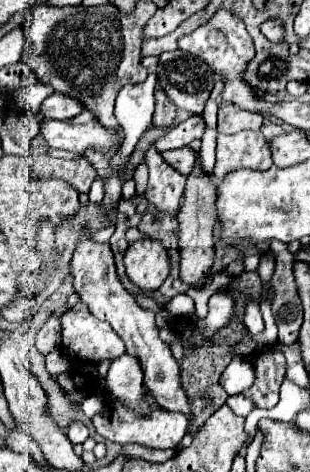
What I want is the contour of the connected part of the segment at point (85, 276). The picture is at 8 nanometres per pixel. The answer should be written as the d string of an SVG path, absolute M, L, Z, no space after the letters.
M88 227L80 231L80 239L76 243L76 251L72 257L72 273L74 273L74 289L76 293L80 293L80 299L88 305L90 313L98 319L108 321L126 343L126 353L136 355L140 359L144 369L144 387L156 397L156 403L166 411L182 411L190 419L192 417L190 403L180 385L178 363L170 351L170 345L164 343L158 335L158 327L154 325L154 313L142 309L136 303L136 299L124 289L116 273L110 245L98 243L94 239L94 231Z

